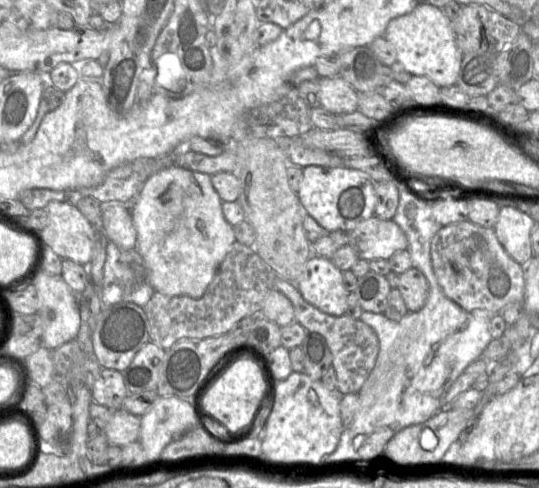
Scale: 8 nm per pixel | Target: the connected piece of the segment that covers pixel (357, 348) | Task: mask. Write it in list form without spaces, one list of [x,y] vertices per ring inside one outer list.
[[[275,276],[274,289],[281,292],[292,303],[295,321],[306,332],[318,333],[326,340],[332,354],[332,368],[336,374],[336,391],[339,395],[358,394],[371,373],[379,351],[379,341],[374,330],[360,319],[347,315],[332,316],[306,302],[295,284]]]

